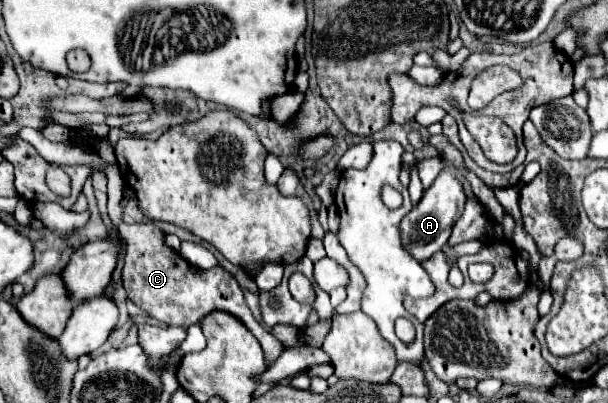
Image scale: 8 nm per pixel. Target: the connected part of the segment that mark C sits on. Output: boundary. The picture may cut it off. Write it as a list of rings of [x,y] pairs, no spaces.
[[[118,165],[105,166],[103,172],[108,179],[108,215],[119,230],[119,234],[123,234],[123,240],[127,242],[125,264],[123,264],[121,274],[123,286],[127,290],[127,298],[161,324],[191,326],[191,324],[201,322],[201,318],[211,314],[213,310],[227,312],[227,314],[235,316],[237,320],[241,320],[249,328],[249,332],[259,340],[259,344],[265,352],[267,366],[271,366],[281,356],[283,344],[273,334],[265,332],[261,328],[261,324],[253,318],[249,306],[243,300],[243,290],[239,288],[235,278],[229,272],[225,272],[223,268],[199,270],[199,268],[191,266],[179,252],[171,250],[165,244],[165,232],[151,222],[149,224],[135,224],[135,226],[123,224],[120,202],[123,198],[122,189],[125,180],[121,176]]]

